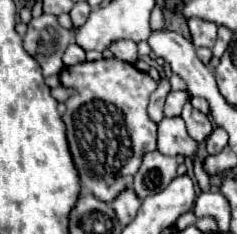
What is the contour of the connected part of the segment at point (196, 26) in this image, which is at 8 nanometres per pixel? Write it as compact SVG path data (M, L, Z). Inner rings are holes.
M189 18L187 22L193 44L213 48L213 42L217 40L217 26L213 26L213 22L201 22L199 18Z

